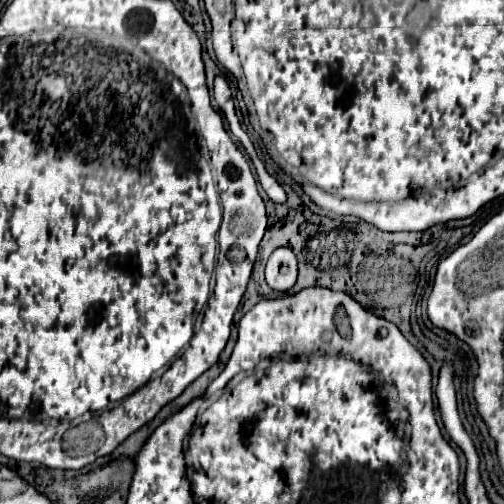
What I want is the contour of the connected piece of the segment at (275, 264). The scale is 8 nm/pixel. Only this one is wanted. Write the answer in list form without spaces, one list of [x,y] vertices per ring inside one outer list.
[[[278,248],[272,252],[266,264],[266,282],[270,288],[286,292],[294,286],[298,274],[298,260],[290,248]]]

